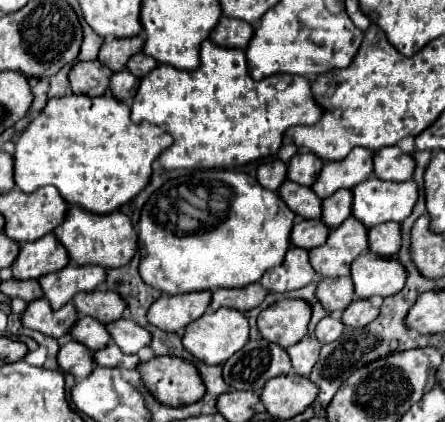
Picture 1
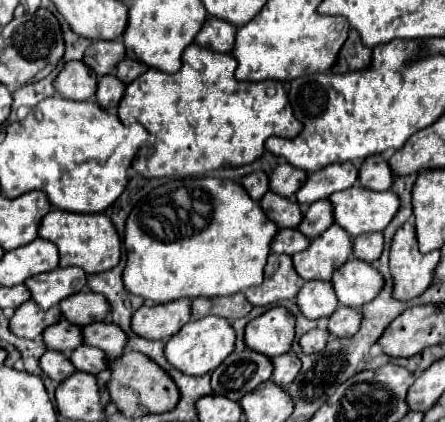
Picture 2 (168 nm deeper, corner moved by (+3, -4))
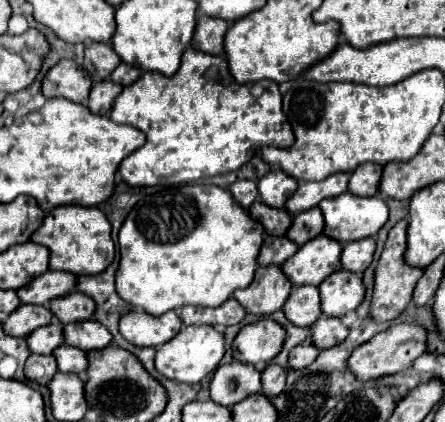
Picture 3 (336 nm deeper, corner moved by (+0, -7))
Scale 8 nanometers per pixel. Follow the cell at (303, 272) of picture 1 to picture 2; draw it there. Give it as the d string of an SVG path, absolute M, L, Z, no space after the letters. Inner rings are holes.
M271 253L265 267L265 279L261 287L245 291L245 297L251 305L271 305L283 299L295 299L299 293L301 279L293 269L289 255Z

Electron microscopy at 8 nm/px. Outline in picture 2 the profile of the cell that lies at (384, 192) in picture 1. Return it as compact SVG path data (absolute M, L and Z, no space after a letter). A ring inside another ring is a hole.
M353 185L329 197L333 221L351 237L383 231L399 209L399 197L393 191L371 191Z

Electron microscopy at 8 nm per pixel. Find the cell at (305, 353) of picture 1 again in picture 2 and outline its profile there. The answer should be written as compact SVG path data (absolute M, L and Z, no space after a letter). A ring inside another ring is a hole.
M285 353L285 355L271 357L271 361L273 361L273 381L281 387L291 385L291 381L295 379L295 375L301 369L299 357L293 353Z

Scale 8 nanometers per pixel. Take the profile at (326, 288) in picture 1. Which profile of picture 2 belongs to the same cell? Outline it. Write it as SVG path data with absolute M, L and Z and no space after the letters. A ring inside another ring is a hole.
M307 281L297 293L297 307L307 319L329 317L337 309L337 297L329 281Z

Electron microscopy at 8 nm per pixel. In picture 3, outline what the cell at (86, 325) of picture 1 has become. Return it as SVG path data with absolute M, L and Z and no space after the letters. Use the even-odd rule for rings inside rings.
M52 322L52 324L42 326L36 332L32 332L32 336L26 340L28 340L30 352L52 354L58 346L64 344L64 328L60 322Z

